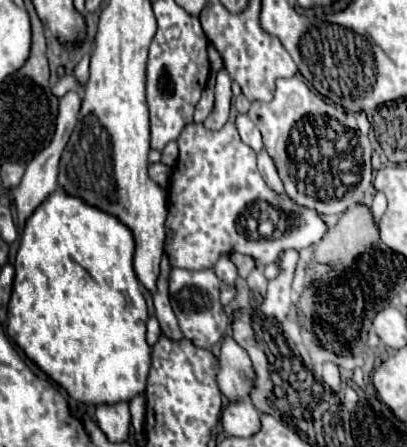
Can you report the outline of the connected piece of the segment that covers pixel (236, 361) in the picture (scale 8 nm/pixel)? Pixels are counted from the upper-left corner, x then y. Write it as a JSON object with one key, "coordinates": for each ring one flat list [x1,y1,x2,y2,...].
{"coordinates":[[231,337,223,339,217,371,217,385,221,393,229,401,245,399,253,387,253,379,255,373,247,351,243,351]]}

